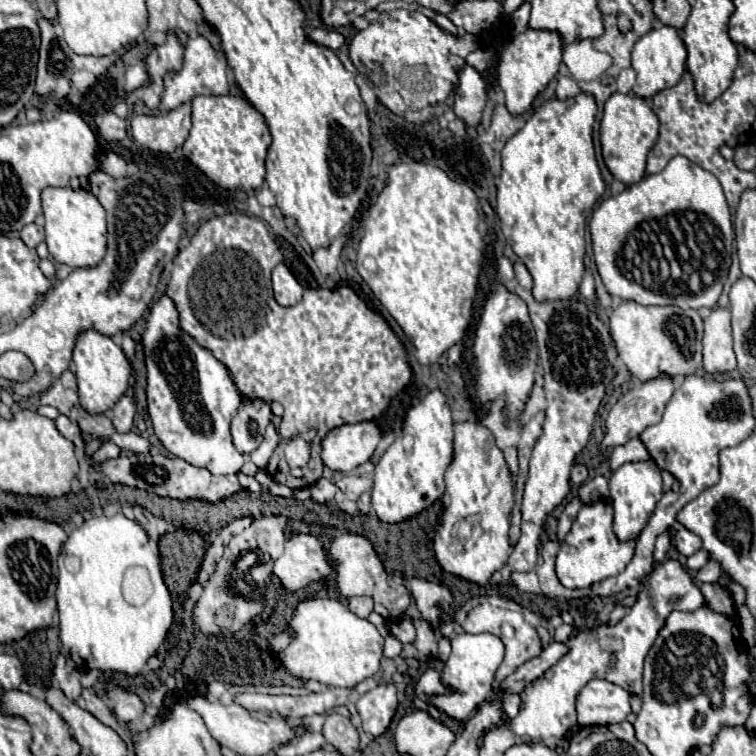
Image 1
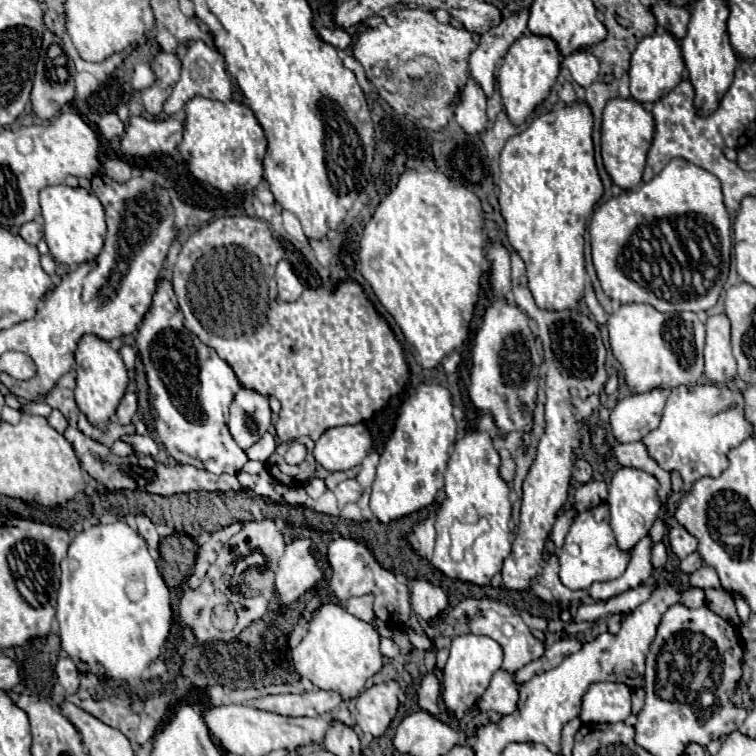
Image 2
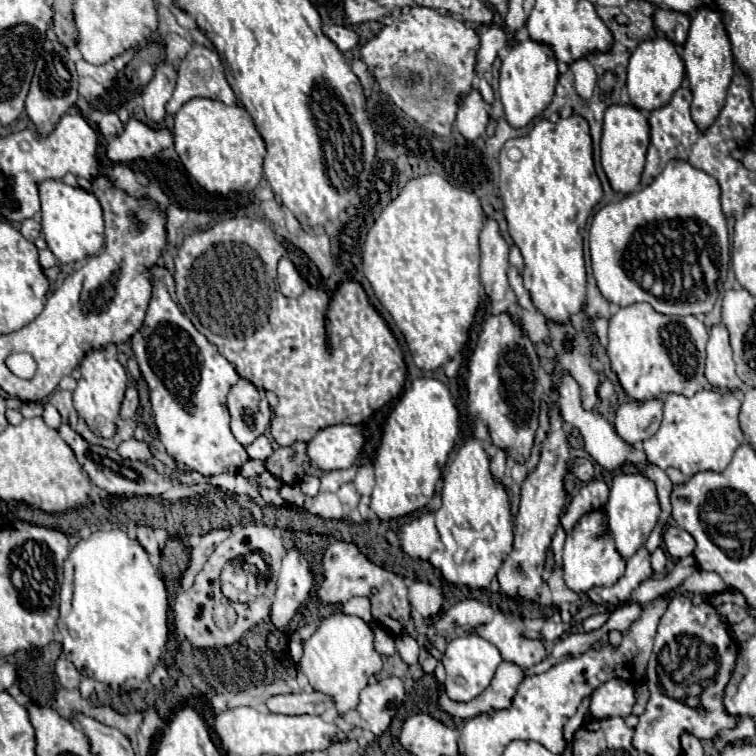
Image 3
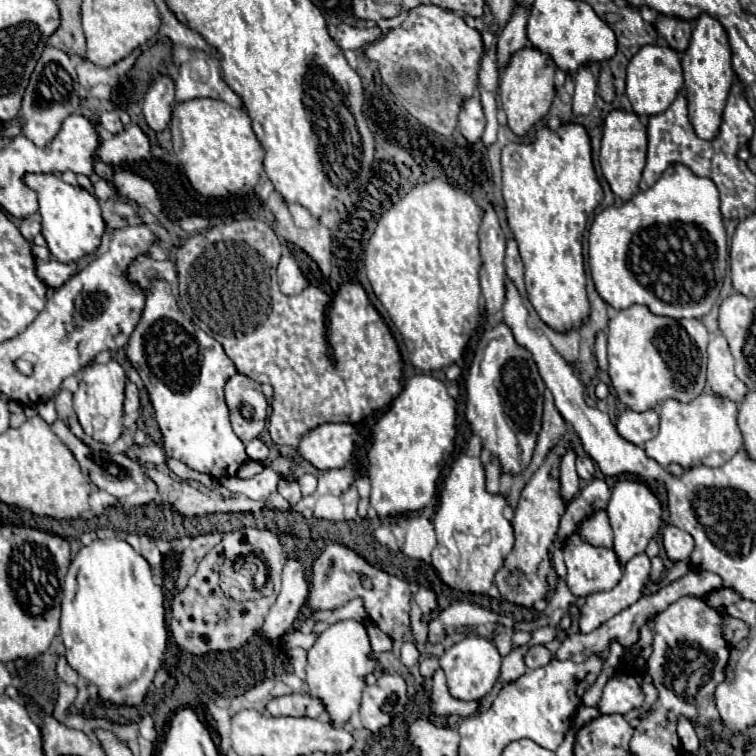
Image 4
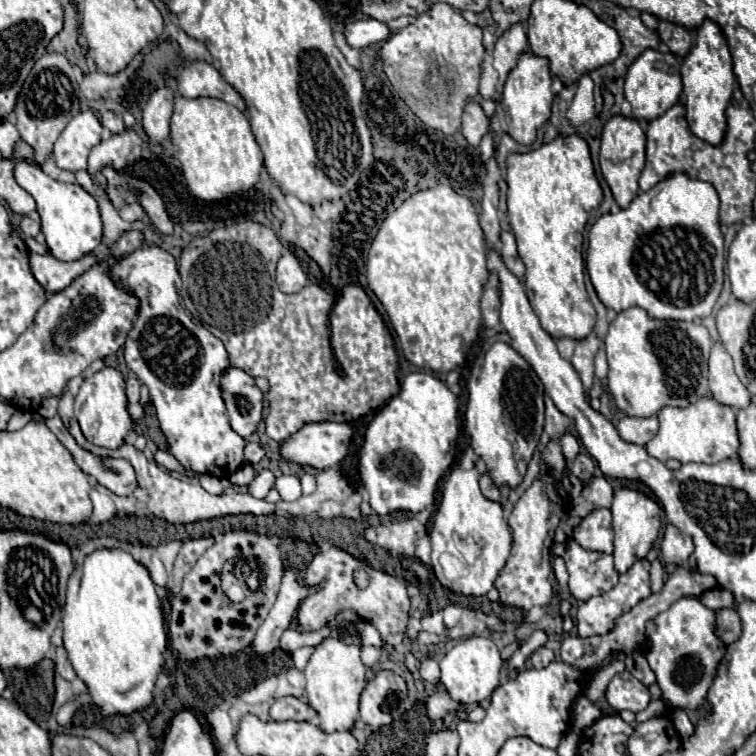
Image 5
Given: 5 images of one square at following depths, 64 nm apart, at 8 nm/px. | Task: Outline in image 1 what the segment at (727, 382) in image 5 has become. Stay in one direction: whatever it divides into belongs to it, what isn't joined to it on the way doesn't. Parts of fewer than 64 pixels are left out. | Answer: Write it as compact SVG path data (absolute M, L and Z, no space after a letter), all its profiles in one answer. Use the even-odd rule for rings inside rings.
M714 308L704 320L704 370L724 374L736 368L728 308Z

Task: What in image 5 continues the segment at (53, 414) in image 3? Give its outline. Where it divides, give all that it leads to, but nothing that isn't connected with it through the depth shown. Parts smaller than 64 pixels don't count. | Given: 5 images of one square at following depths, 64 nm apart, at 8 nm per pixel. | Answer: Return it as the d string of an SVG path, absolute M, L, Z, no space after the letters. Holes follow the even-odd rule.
M52 396L52 398L44 400L44 402L40 404L38 412L40 412L44 418L52 418L52 416L56 414L56 406L58 406L58 400L60 400L60 396Z

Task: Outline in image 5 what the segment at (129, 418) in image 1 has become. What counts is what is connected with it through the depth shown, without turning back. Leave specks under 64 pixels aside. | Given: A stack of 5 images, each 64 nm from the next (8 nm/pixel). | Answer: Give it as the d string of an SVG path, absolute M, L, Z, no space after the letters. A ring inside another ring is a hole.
M130 374L126 380L126 396L132 406L138 404L138 394L140 394L140 380L134 374Z

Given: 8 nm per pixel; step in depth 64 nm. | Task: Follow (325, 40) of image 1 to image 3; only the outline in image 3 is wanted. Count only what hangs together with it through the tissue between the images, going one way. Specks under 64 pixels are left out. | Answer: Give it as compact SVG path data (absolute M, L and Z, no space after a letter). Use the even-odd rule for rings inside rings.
M324 26L324 34L342 50L354 50L358 46L358 34L348 26Z

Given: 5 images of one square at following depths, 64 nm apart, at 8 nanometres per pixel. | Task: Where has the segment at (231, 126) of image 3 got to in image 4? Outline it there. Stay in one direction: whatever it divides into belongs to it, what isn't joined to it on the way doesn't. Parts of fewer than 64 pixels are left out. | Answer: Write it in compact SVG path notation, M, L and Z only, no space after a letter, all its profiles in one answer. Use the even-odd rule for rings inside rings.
M194 98L176 104L170 122L172 144L190 186L206 196L220 198L226 194L248 192L260 180L264 150L252 132L246 110L234 108L222 100Z

